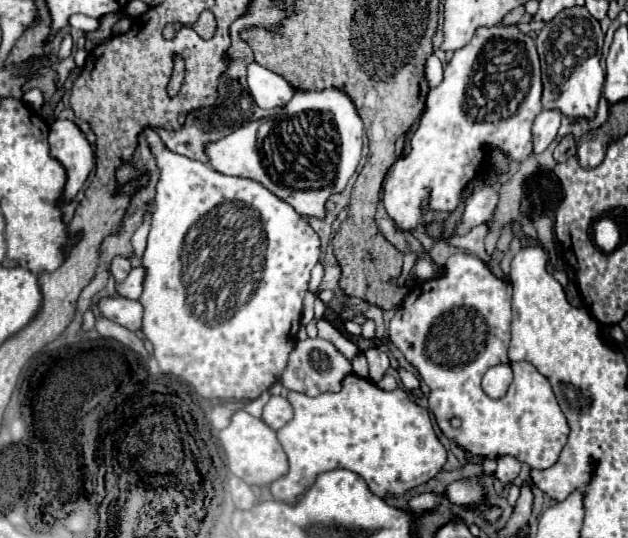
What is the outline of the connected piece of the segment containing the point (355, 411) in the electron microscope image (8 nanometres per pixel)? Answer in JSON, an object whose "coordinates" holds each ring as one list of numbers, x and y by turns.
{"coordinates":[[352,373,344,379,340,393,308,397,290,391,288,401,294,407,294,419,278,429,278,441,286,451,290,471,270,485,272,497,280,503,298,503,316,477,332,469,358,473,376,497,386,499,388,495,402,497,408,489,436,477,446,465,446,449,434,433,428,409,412,403,404,389,384,391]]}

